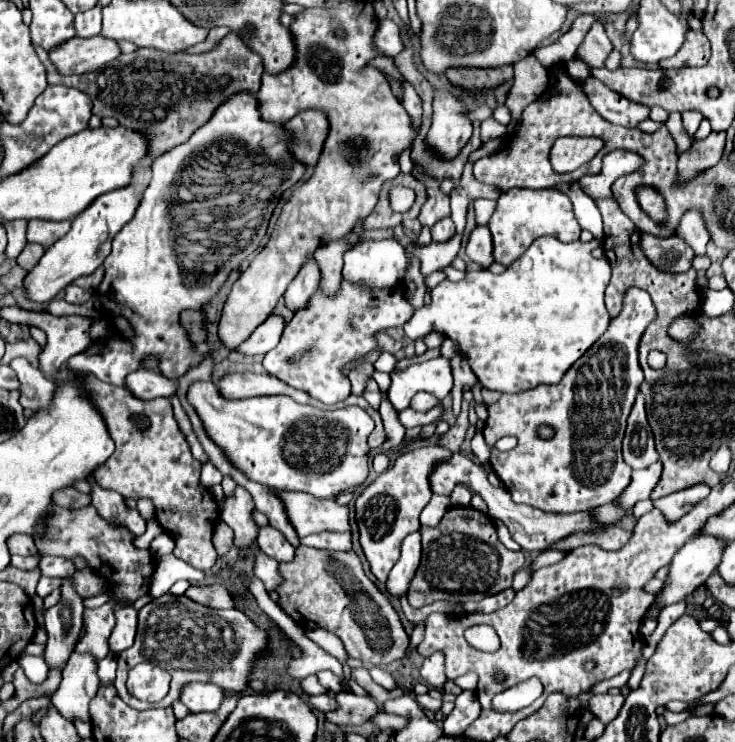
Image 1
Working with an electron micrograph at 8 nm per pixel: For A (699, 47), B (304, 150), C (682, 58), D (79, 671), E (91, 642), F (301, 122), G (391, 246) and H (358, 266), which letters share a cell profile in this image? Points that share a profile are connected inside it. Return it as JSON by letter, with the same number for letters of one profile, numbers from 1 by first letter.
{"A":1,"B":2,"C":1,"D":3,"E":4,"F":2,"G":5,"H":5}

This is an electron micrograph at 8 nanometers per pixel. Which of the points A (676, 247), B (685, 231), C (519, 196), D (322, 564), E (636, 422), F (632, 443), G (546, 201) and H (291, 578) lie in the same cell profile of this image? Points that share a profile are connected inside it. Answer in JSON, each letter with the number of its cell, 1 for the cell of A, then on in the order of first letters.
{"A":1,"B":2,"C":3,"D":4,"E":5,"F":5,"G":3,"H":4}

